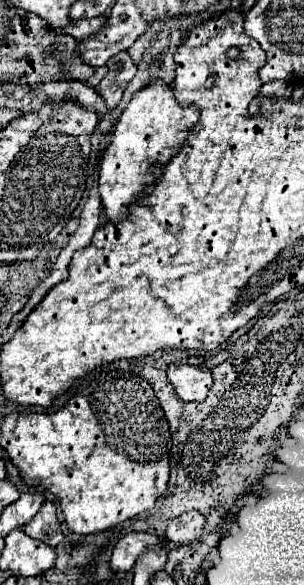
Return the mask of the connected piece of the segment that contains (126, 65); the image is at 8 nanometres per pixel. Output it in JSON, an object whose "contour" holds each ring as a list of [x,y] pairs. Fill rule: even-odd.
{"contour":[[[126,50],[122,54],[116,54],[114,58],[110,58],[110,62],[106,62],[106,66],[110,72],[100,82],[100,96],[106,100],[108,110],[112,110],[114,106],[118,106],[126,84],[136,76],[138,68]]]}

